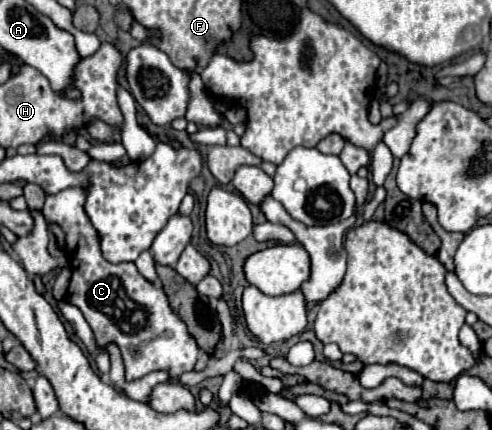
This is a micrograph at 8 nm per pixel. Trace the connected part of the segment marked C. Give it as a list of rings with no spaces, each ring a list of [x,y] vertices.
[[[70,187],[46,197],[42,209],[46,221],[58,223],[66,233],[66,257],[72,265],[70,295],[66,295],[66,301],[82,311],[100,349],[108,343],[120,347],[128,381],[140,379],[152,371],[168,371],[170,379],[176,381],[182,373],[194,369],[200,351],[198,345],[194,345],[194,339],[186,333],[186,325],[182,325],[178,315],[170,309],[162,287],[146,281],[134,263],[114,265],[102,257],[96,229],[82,209],[84,199],[82,189]]]

